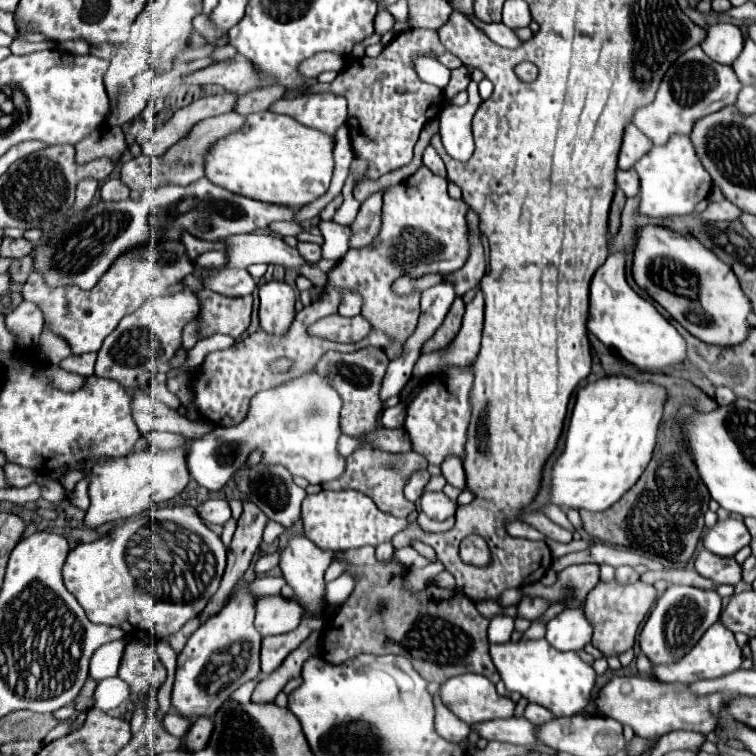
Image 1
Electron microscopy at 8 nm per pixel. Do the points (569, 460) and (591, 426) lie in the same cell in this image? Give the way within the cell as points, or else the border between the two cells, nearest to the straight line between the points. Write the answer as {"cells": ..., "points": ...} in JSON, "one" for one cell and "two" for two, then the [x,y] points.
{"cells":"one","points":[[572,451]]}

